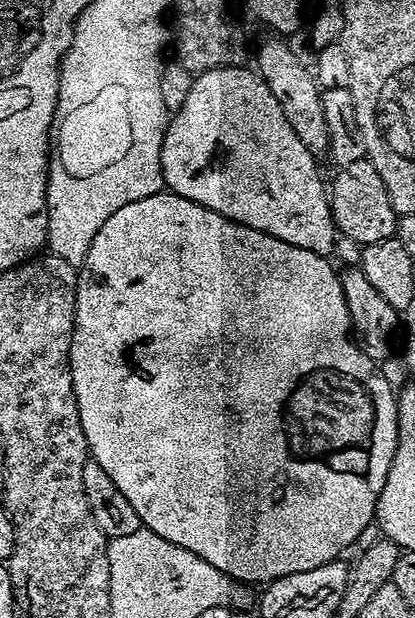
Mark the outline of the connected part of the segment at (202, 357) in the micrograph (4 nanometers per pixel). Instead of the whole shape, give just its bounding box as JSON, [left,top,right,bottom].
[70,189,398,585]

